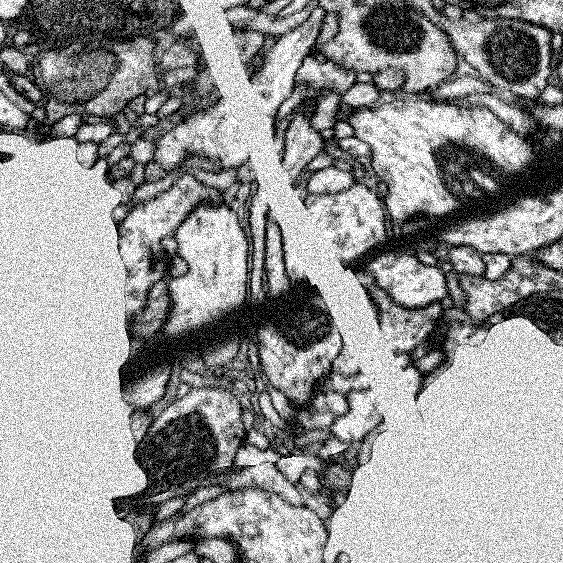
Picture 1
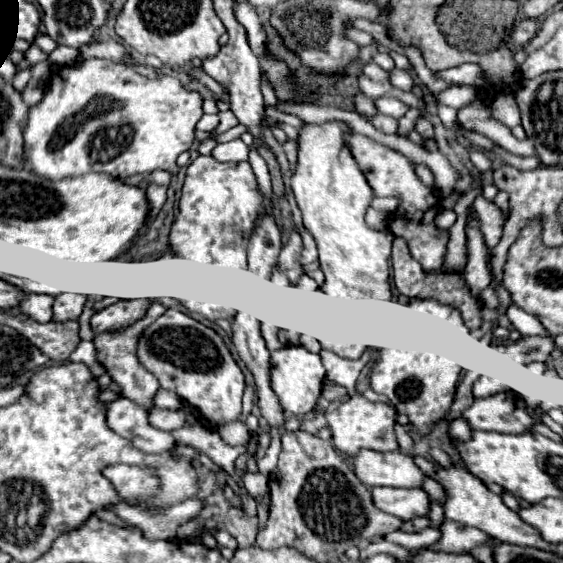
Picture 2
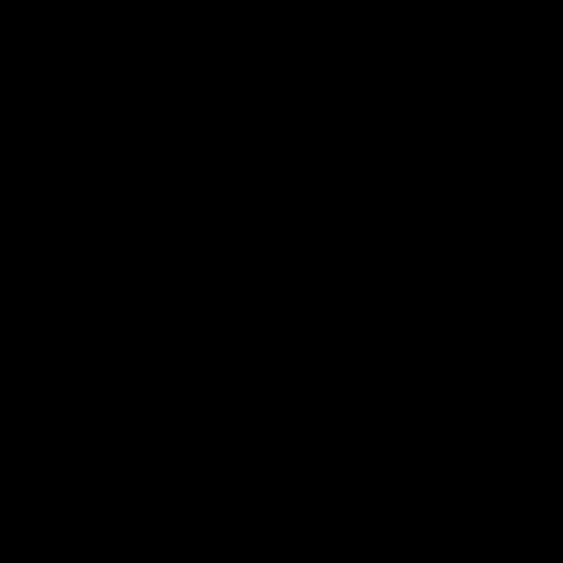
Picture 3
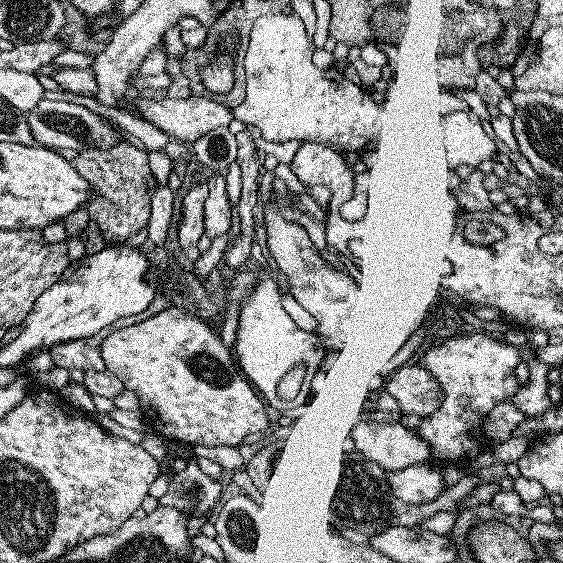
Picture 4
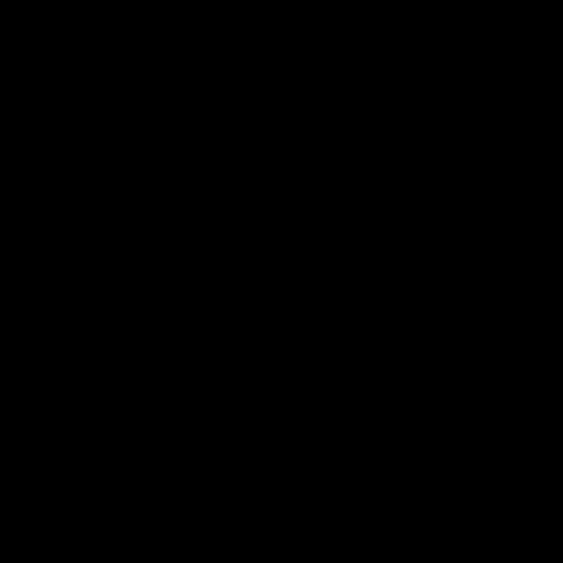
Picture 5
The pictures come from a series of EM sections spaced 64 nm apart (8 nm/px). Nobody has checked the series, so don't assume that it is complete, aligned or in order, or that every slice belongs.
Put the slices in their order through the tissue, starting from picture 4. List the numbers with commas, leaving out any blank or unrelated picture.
4, 1, 2

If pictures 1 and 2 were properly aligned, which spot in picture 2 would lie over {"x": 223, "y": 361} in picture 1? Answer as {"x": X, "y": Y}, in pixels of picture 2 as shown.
{"x": 287, "y": 415}

